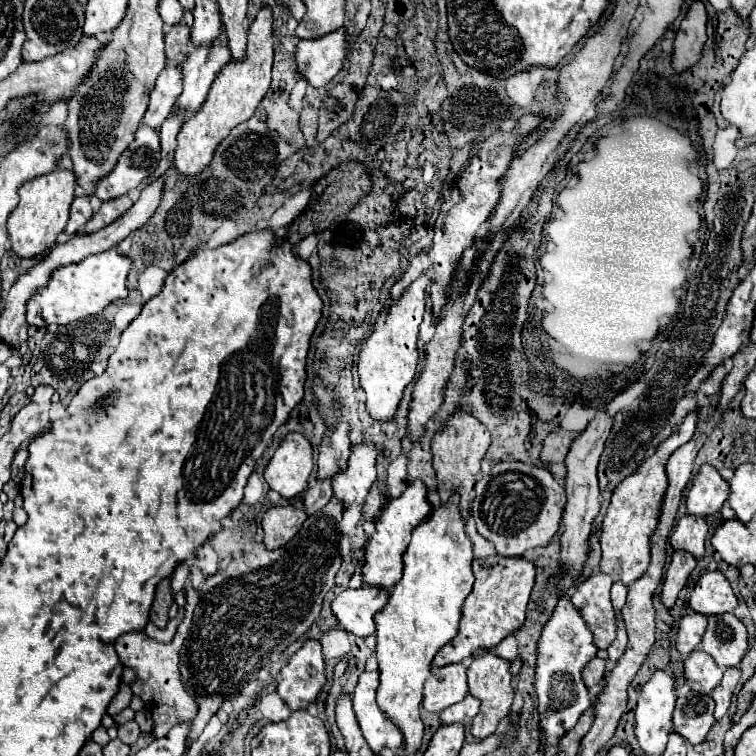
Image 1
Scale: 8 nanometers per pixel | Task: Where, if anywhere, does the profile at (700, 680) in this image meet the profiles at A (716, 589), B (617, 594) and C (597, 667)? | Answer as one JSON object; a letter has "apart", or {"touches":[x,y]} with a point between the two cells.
{"A":"apart","B":"apart","C":"apart"}

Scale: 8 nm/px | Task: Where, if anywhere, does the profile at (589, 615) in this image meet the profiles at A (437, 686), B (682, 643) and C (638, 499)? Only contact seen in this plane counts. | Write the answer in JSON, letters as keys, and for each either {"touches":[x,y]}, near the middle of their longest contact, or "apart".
{"A":"apart","B":"apart","C":{"touches":[606,575]}}

